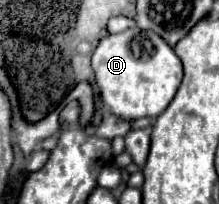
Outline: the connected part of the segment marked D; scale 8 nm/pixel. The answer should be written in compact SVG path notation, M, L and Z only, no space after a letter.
M138 27L106 35L92 55L92 69L102 105L124 121L158 117L168 107L182 81L182 63L174 49L160 35Z

